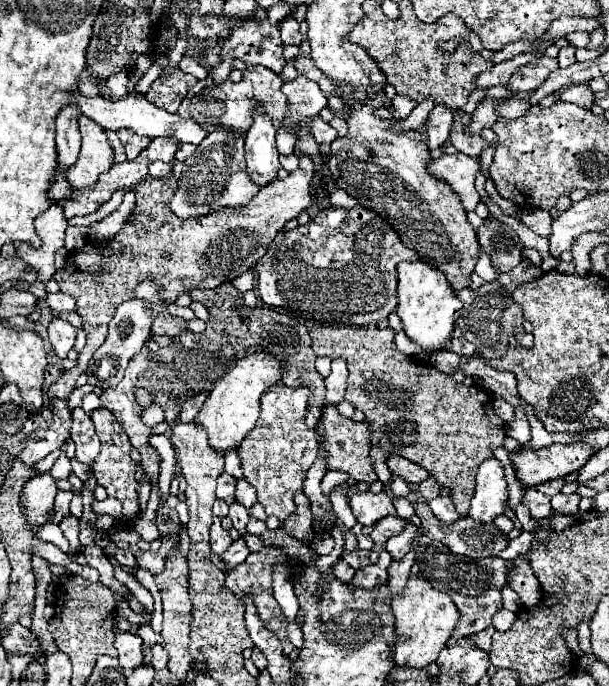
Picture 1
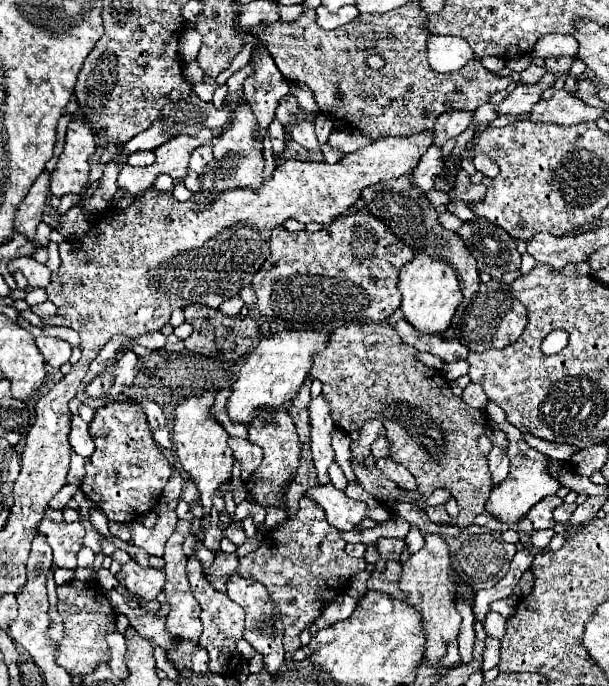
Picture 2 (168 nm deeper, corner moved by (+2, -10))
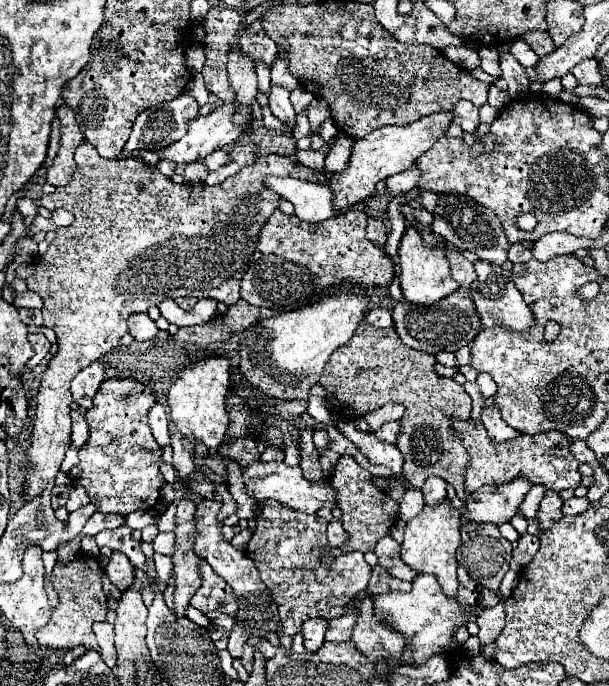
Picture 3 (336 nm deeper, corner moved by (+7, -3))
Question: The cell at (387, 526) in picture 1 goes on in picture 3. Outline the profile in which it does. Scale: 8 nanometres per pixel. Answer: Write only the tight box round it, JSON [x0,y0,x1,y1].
[374,537,416,581]

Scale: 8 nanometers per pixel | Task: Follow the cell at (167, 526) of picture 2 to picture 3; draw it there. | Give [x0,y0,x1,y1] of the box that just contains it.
[152,533,174,555]

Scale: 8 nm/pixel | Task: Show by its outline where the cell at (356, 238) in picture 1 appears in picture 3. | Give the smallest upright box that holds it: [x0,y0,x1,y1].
[242,209,394,313]

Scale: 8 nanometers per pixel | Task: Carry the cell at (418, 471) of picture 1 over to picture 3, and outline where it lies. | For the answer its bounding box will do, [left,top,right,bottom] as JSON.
[336,421,404,477]

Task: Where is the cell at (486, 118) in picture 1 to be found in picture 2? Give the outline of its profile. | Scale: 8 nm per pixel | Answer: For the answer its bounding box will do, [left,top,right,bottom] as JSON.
[499,72,557,116]

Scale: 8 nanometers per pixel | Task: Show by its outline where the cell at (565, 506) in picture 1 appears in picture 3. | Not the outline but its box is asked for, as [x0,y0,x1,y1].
[562,497,590,515]

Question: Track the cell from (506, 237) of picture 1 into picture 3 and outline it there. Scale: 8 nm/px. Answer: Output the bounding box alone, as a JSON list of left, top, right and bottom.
[432,195,510,265]

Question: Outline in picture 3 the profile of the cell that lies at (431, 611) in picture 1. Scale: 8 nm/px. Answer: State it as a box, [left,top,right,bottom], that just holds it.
[400,499,460,599]

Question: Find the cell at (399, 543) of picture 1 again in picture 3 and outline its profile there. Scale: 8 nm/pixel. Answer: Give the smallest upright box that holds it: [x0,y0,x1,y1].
[368,565,412,595]

